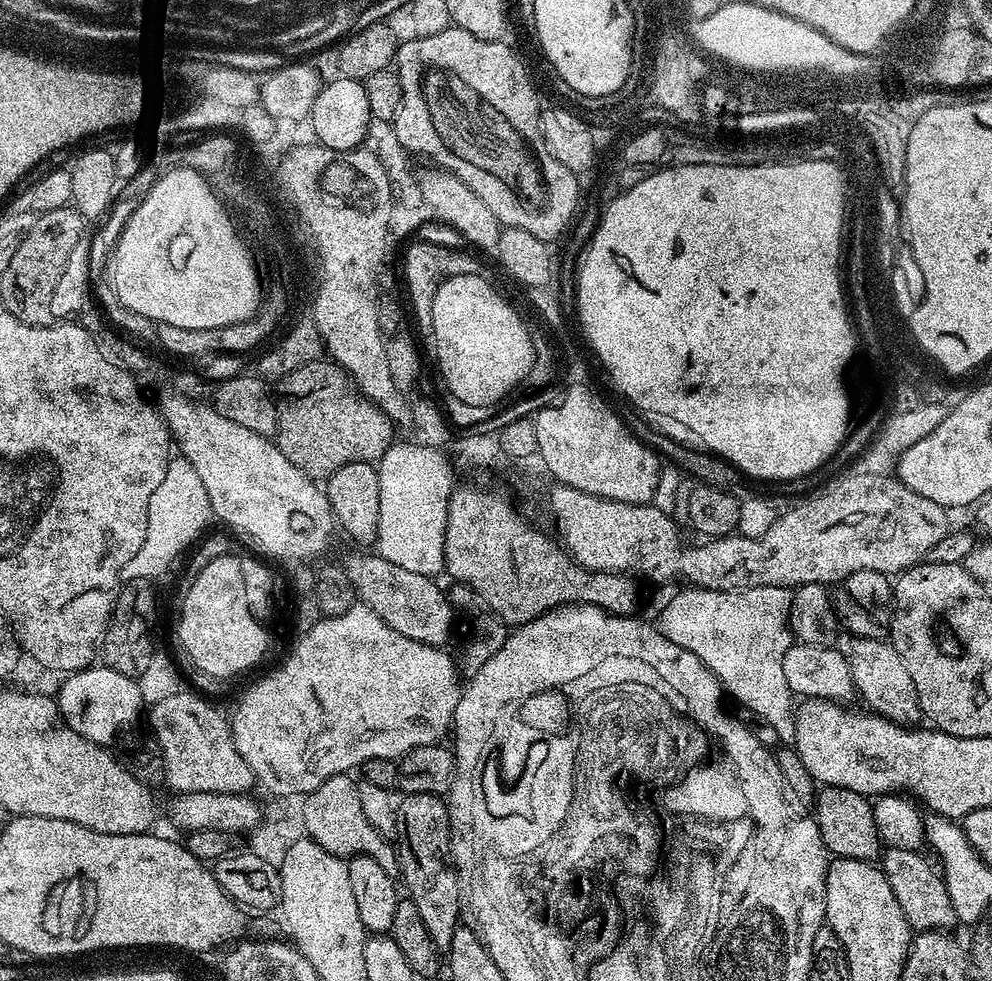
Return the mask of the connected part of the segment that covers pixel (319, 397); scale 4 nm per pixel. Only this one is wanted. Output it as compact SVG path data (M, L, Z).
M321 358L294 370L279 381L278 392L276 445L310 478L333 476L350 462L383 461L386 450L394 443L394 421L370 402L355 379L331 359Z

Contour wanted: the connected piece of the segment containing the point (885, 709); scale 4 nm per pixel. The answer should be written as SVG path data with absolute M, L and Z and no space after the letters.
M848 634L839 641L838 647L850 666L858 696L869 704L865 705L875 715L885 716L890 722L905 726L916 726L921 723L918 690L914 690L914 681L906 671L906 662L902 662L902 654L894 650L891 642L887 639L862 638Z

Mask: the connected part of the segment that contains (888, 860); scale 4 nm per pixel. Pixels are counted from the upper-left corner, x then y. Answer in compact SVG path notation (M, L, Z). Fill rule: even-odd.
M885 847L878 866L884 871L886 882L890 882L890 890L894 890L894 898L898 898L898 906L902 906L902 914L906 914L906 922L911 928L917 933L952 930L958 924L954 902L950 902L950 894L937 865L923 854L920 850Z

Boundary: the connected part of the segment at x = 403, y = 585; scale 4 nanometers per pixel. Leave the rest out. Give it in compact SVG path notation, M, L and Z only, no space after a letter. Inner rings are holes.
M360 552L342 560L342 567L355 586L357 597L367 608L374 610L374 614L378 614L378 618L382 618L390 630L398 630L398 634L406 634L406 638L414 638L414 642L422 642L426 646L444 648L447 645L447 640L452 636L452 604L433 577L402 570L402 566L394 566L394 562L386 562L386 558L378 554L363 556Z

